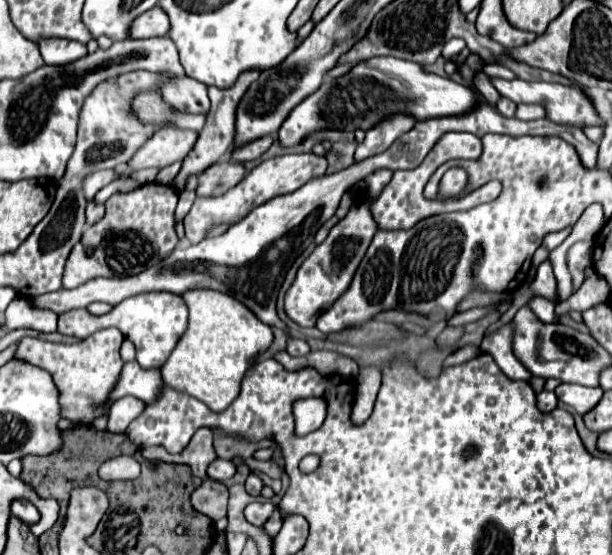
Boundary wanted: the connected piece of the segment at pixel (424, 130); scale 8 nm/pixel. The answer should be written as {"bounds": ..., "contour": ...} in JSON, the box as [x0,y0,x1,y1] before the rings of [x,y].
{"bounds":[35,95,595,323],"contour":[[[481,95],[477,97],[475,109],[463,115],[451,115],[451,117],[437,117],[437,119],[427,119],[427,121],[417,121],[411,131],[407,131],[399,141],[395,141],[385,153],[367,157],[365,161],[353,163],[351,167],[333,173],[333,175],[323,175],[321,179],[317,177],[315,181],[309,181],[303,185],[299,191],[279,195],[269,199],[267,203],[255,207],[243,221],[237,225],[229,227],[223,235],[203,239],[197,245],[191,245],[187,249],[173,249],[173,253],[165,259],[159,261],[159,265],[153,265],[145,269],[139,275],[131,277],[99,277],[91,279],[75,289],[61,289],[55,293],[45,293],[43,297],[35,297],[37,307],[51,309],[55,313],[63,313],[67,309],[79,309],[87,307],[93,301],[105,301],[105,303],[121,303],[127,297],[139,295],[139,293],[149,293],[149,291],[169,291],[183,295],[185,291],[191,289],[217,289],[223,293],[229,293],[231,297],[239,299],[243,305],[247,305],[263,323],[267,321],[281,321],[275,309],[277,293],[281,289],[281,283],[293,265],[295,257],[313,243],[313,237],[317,229],[335,215],[339,201],[345,191],[351,189],[357,181],[365,179],[369,173],[377,169],[415,169],[425,155],[431,151],[431,147],[439,141],[449,131],[469,131],[475,133],[477,137],[483,137],[485,133],[507,133],[507,135],[533,135],[533,136],[558,136],[567,143],[571,143],[579,159],[585,167],[593,169],[595,167],[595,143],[585,137],[581,129],[569,125],[555,125],[553,121],[546,118],[533,121],[519,121],[519,119],[507,119],[499,115],[495,107],[491,107]]]}

